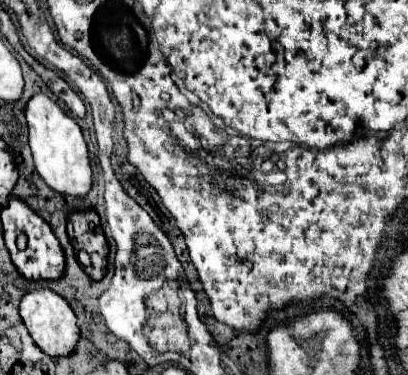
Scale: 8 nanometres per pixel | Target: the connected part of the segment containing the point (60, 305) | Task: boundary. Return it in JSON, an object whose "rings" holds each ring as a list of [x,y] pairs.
{"rings":[[[36,289],[36,291],[30,291],[22,297],[20,301],[20,317],[28,329],[28,333],[32,335],[34,343],[50,357],[56,357],[56,355],[70,355],[78,343],[78,337],[80,337],[80,329],[76,325],[76,315],[74,311],[70,309],[68,301],[50,291],[50,289]]]}

